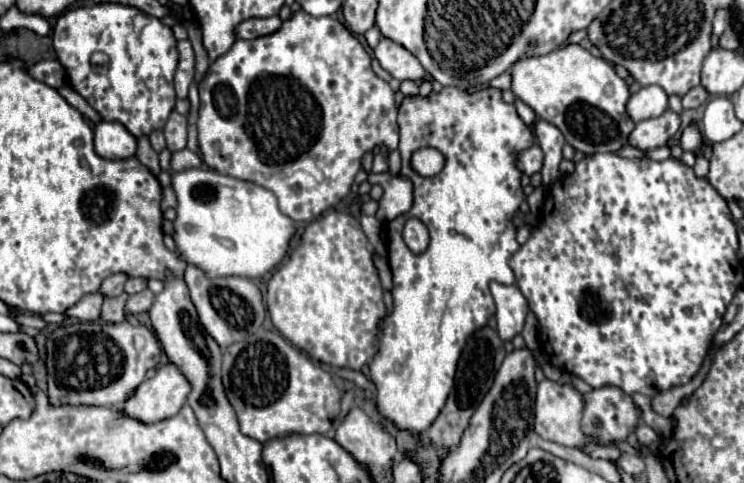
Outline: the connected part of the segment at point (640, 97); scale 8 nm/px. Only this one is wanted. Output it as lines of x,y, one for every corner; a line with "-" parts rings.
645,86
637,94
633,94
627,102
627,114
631,120
641,122
647,118
657,118
669,108
667,94
661,86

